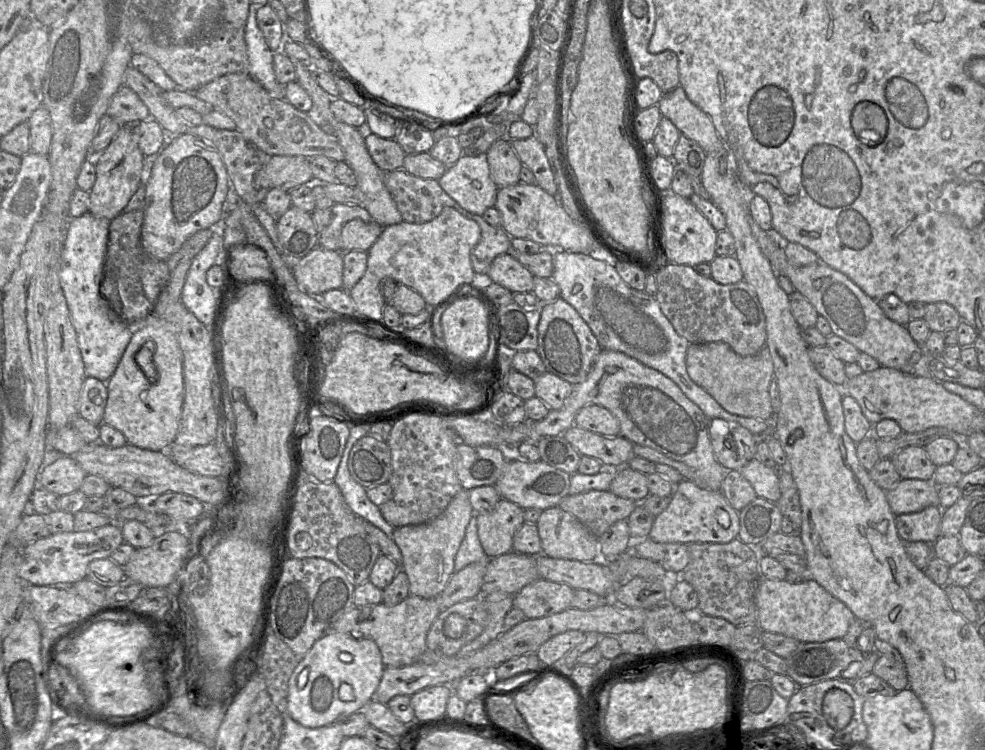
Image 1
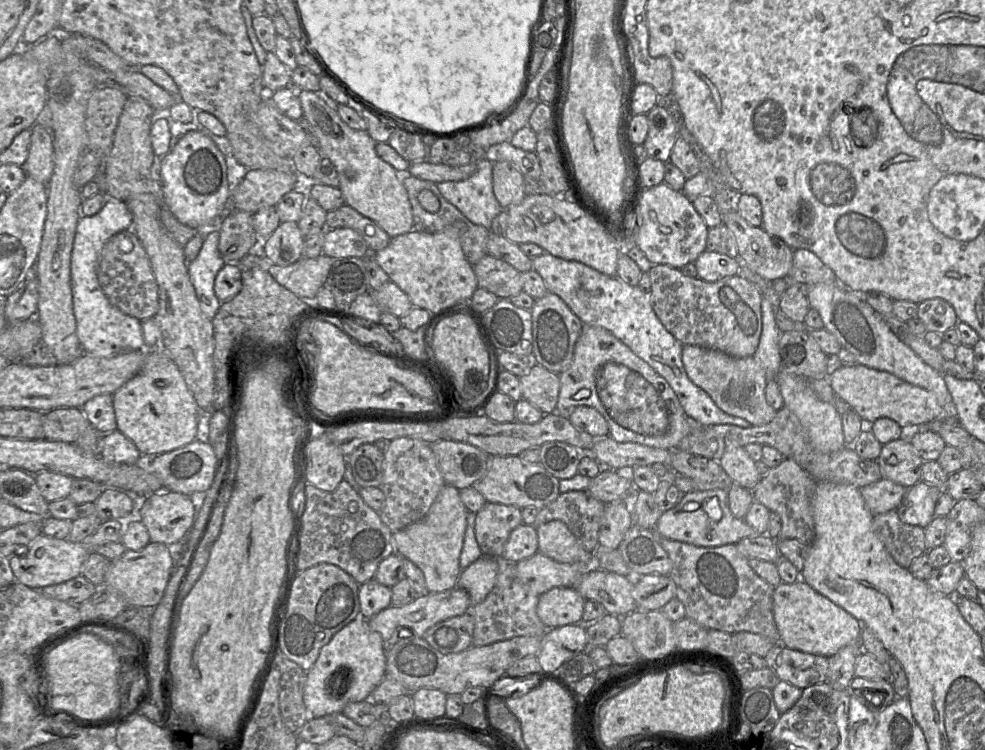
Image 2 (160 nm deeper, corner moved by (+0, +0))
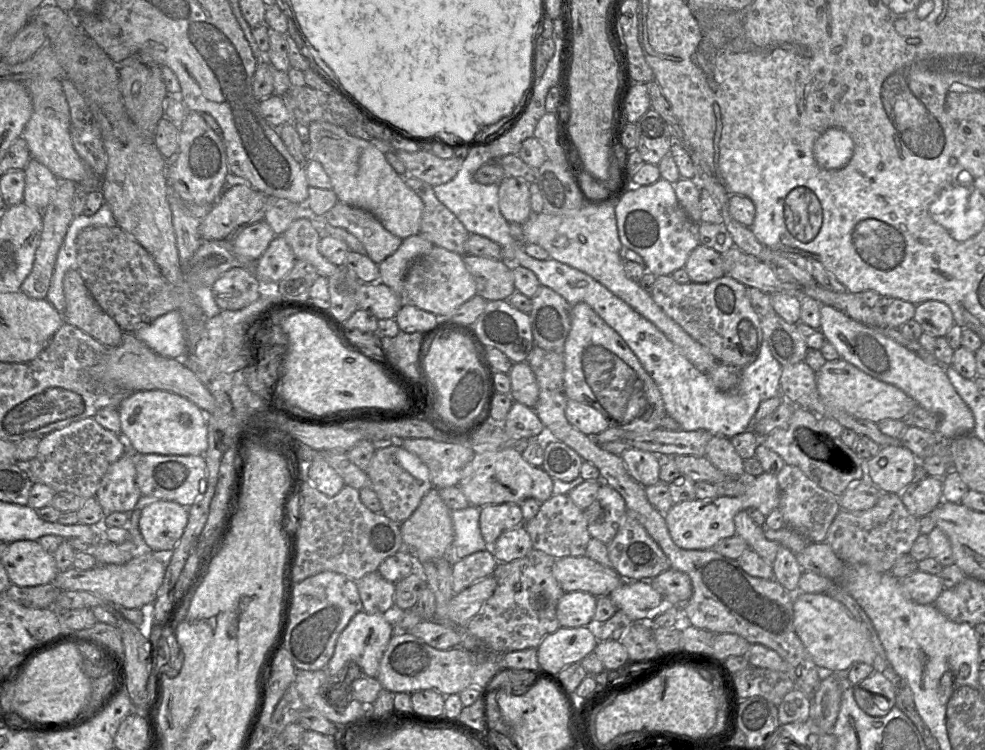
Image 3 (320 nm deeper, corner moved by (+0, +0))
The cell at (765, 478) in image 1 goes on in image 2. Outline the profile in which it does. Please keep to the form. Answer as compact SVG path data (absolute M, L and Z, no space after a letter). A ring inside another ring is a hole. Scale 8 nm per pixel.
M727 437L725 438L725 452L718 462L734 484L750 491L762 478L755 461L748 455L745 448Z

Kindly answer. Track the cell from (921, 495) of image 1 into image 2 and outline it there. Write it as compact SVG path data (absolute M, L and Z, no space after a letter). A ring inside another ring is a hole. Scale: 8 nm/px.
M889 479L881 480L860 489L865 505L873 514L883 514L896 510L908 488Z

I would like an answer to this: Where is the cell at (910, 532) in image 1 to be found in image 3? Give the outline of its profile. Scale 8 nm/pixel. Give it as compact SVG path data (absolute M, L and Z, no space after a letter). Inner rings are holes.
M925 476L915 479L900 497L908 512L920 519L934 510L943 500L943 478Z

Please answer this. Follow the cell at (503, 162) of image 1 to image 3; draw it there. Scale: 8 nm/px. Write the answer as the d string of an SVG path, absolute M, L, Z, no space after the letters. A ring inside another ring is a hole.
M506 176L499 184L499 209L509 223L523 224L532 216L529 184L514 176Z

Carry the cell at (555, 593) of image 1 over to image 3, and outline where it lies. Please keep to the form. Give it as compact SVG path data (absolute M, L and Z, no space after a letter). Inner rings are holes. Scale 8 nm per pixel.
M565 592L556 606L560 627L588 626L593 621L597 597L582 592Z

